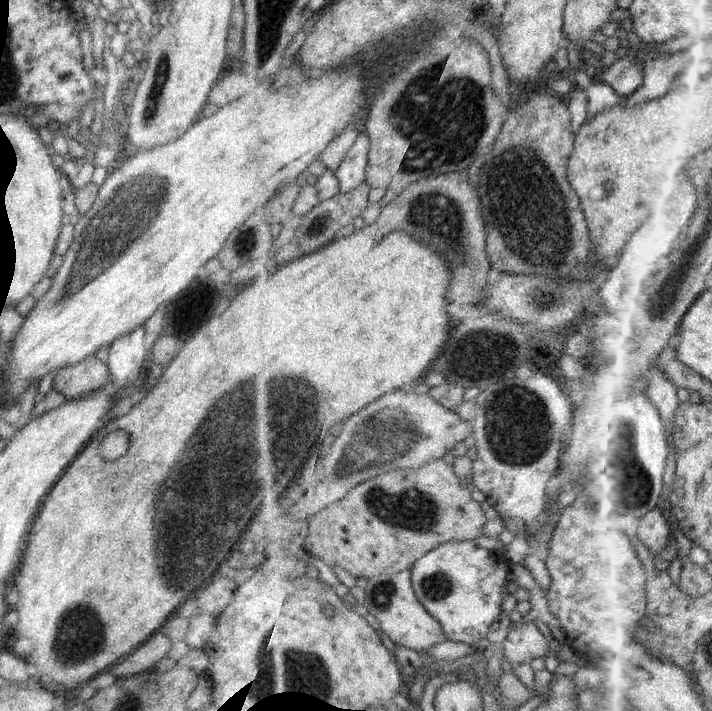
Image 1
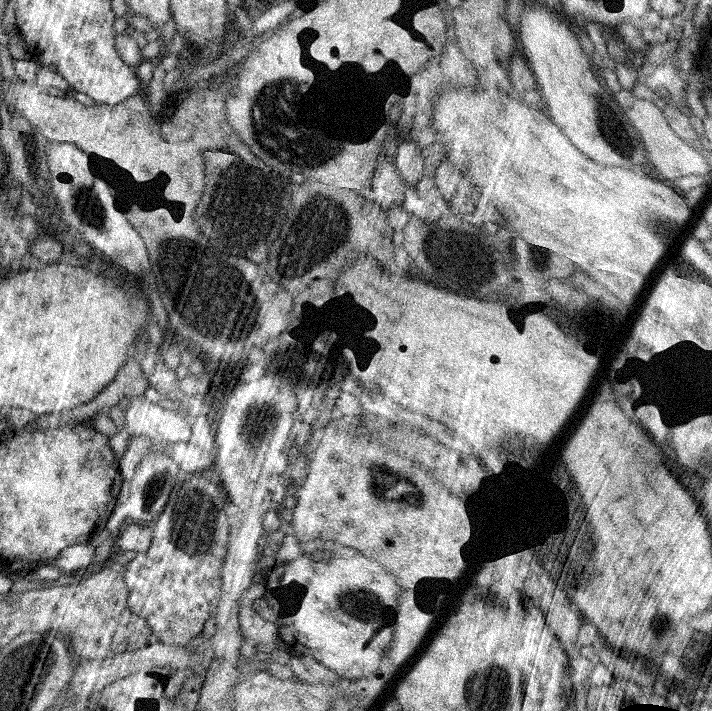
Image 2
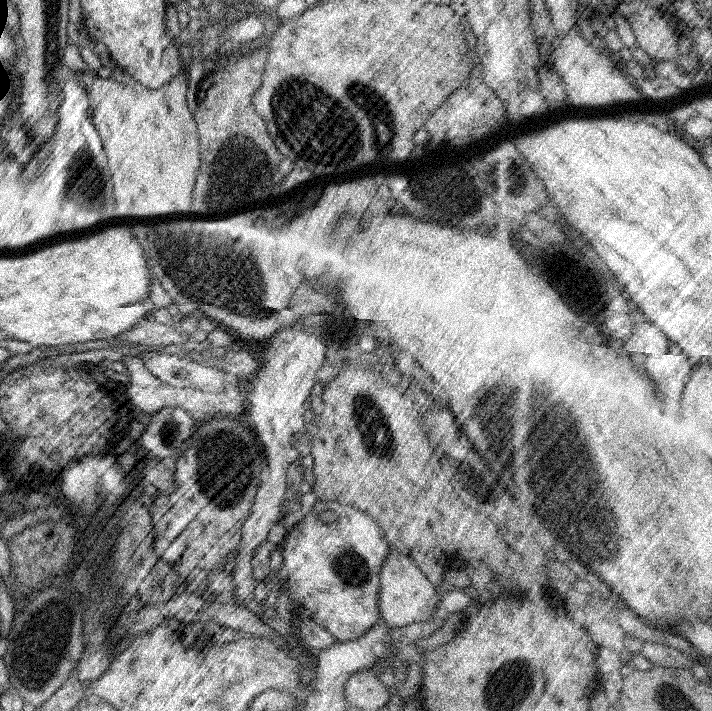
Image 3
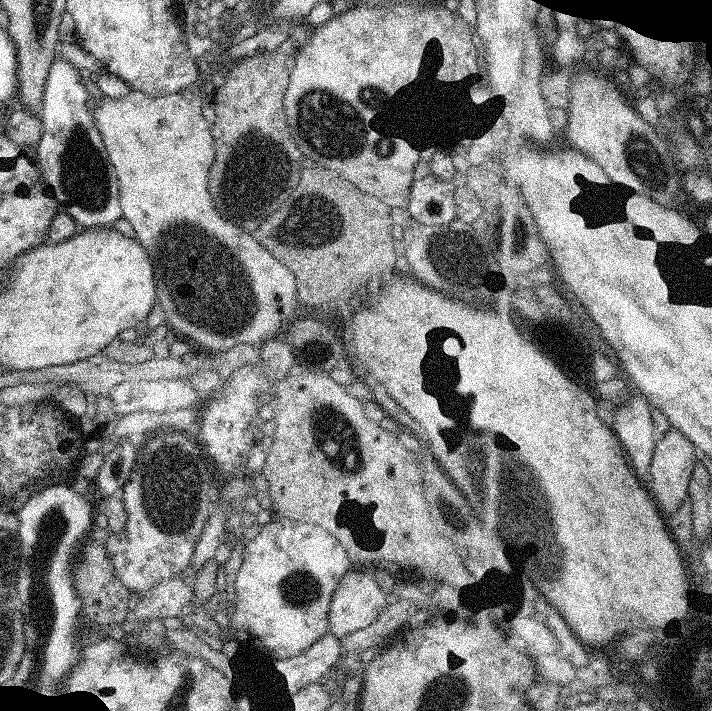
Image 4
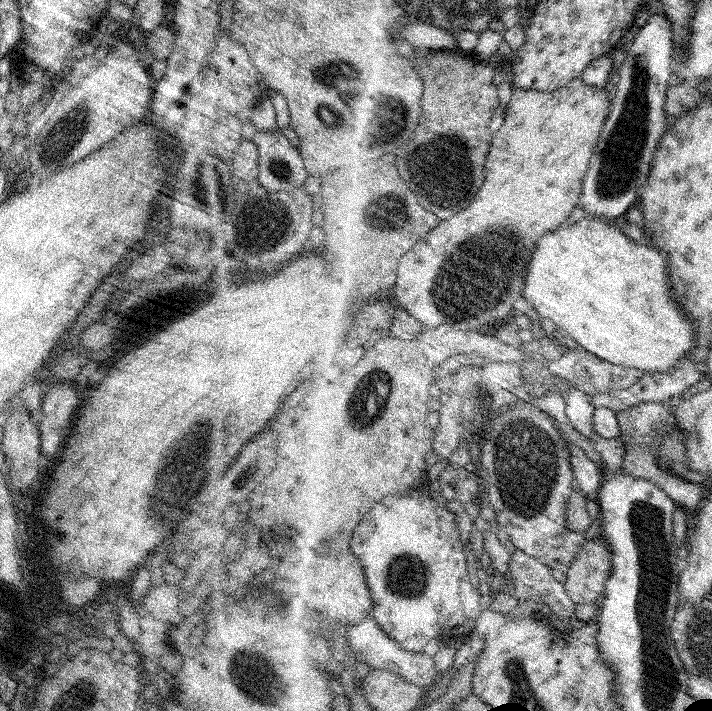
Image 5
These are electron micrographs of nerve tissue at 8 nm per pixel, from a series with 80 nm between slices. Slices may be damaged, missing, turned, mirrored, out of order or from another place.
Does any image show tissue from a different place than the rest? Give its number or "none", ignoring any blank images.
none

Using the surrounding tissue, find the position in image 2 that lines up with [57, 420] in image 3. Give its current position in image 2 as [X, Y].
[50, 504]

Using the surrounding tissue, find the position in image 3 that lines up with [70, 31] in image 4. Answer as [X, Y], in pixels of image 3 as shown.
[80, 21]

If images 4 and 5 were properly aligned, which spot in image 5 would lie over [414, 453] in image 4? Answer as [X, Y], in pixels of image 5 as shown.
[304, 401]

